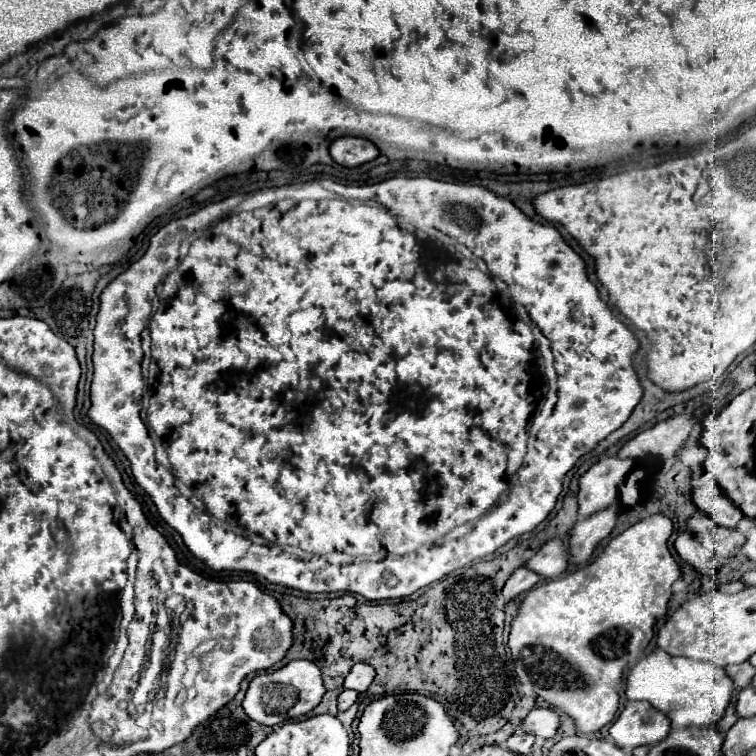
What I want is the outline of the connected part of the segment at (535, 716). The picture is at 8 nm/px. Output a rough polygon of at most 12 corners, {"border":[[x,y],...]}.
{"border":[[532,709],[524,731],[542,739],[554,737],[560,717],[552,709]]}

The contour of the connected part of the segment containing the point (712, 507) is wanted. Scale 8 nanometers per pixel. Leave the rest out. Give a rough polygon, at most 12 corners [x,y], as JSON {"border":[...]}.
{"border":[[716,481],[692,489],[696,509],[734,529],[742,511]]}

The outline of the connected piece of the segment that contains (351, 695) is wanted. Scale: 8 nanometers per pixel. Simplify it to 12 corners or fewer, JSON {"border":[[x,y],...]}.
{"border":[[342,691],[338,695],[338,709],[346,711],[356,699],[358,693]]}

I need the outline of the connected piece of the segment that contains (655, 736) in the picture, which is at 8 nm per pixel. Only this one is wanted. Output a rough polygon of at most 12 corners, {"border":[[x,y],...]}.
{"border":[[626,703],[620,747],[654,745],[670,719],[654,707]]}

